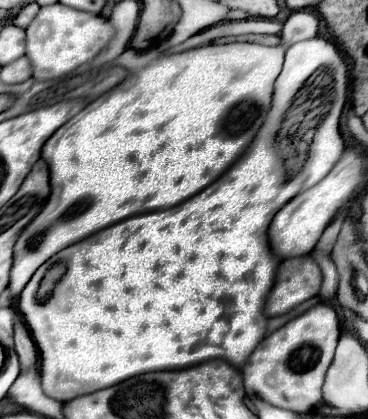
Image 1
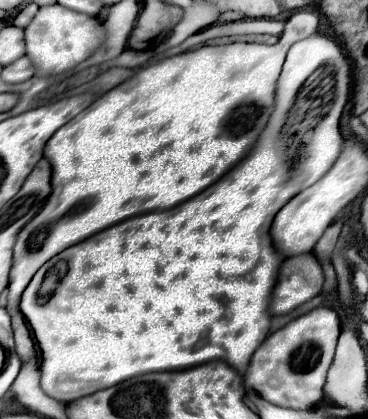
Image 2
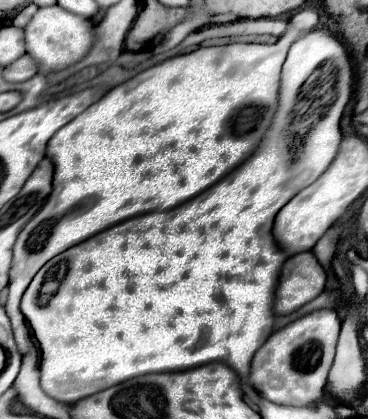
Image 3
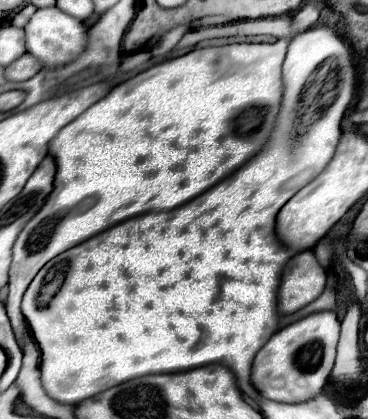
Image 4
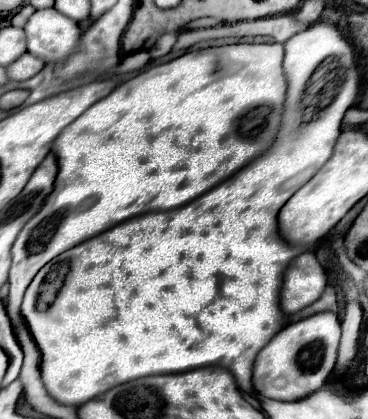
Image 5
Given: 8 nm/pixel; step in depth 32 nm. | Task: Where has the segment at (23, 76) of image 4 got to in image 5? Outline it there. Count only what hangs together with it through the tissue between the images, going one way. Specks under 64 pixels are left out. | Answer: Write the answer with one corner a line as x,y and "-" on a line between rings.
26,52
24,56
20,56
16,62
12,62
6,68
6,76
10,80
28,80
32,76
36,76
40,70
44,68
44,64
40,64
40,60
36,60
36,56
32,56
30,52

